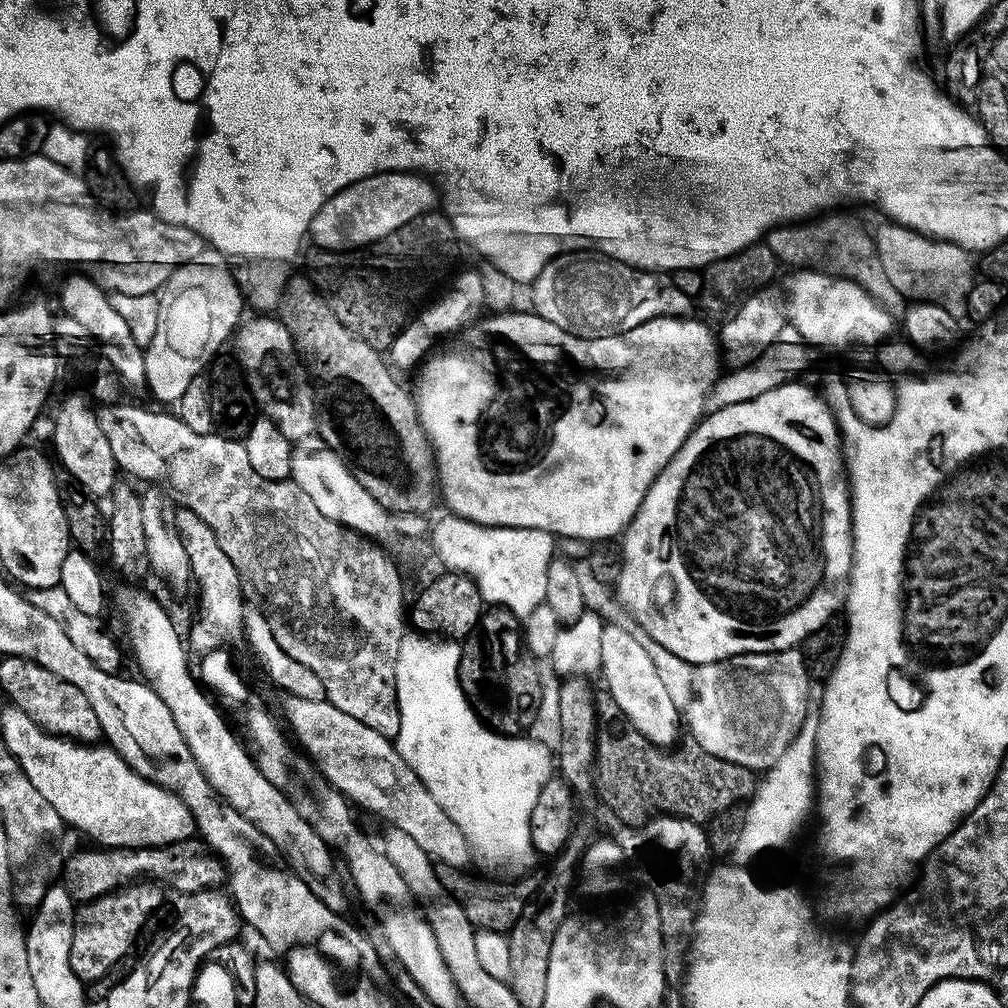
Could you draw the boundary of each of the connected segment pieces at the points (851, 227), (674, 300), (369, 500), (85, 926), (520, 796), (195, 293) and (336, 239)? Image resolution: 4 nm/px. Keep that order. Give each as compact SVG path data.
M828 212L823 215L822 219L812 218L801 221L799 224L780 225L777 228L772 228L765 237L764 243L781 265L788 264L796 266L792 268L802 268L809 265L806 263L814 259L816 254L822 250L821 246L812 238L832 238L832 241L828 244L829 258L826 262L827 265L825 265L827 271L860 284L888 311L901 311L904 306L904 297L892 285L882 267L875 253L875 239L871 235L867 236L858 221L846 218L838 213Z
M569 250L559 256L554 257L549 264L544 267L544 269L538 274L538 278L532 281L530 285L530 291L532 291L532 304L531 307L534 309L537 316L546 318L546 322L554 322L554 326L558 326L562 330L566 330L570 334L574 334L578 338L583 340L593 340L594 338L602 338L603 336L618 336L622 332L629 332L634 330L638 326L642 326L646 322L651 320L657 320L663 316L678 316L681 318L687 317L688 312L694 308L694 300L687 296L678 285L675 284L673 277L668 274L661 274L659 272L647 272L644 268L635 268L630 266L626 262L621 260L614 260L611 256L606 256L603 254L597 254L592 250Z
M311 435L305 440L295 441L290 479L302 486L302 490L306 490L314 506L318 506L318 510L322 510L326 518L336 520L369 538L389 535L389 513L360 485L358 478L354 478L352 468L344 463L344 459L333 448L329 448L323 439L316 439L315 435Z
M133 882L96 900L81 903L75 909L70 942L70 966L80 980L91 982L102 979L131 950L140 927L160 904L159 890L161 891L152 882Z
M412 630L402 638L402 646L398 646L398 658L396 659L396 701L400 704L400 733L395 737L394 743L400 750L400 756L412 767L414 774L434 794L434 802L446 810L448 817L454 821L462 830L464 837L468 839L473 857L480 860L486 858L487 862L496 865L500 872L524 872L532 863L538 859L538 853L529 838L530 814L538 802L538 794L542 786L553 779L554 776L554 756L548 753L548 748L544 744L539 744L536 740L527 740L527 735L505 736L501 733L492 731L483 720L476 714L475 708L468 700L468 696L460 685L460 649L461 645L452 638L439 638L435 640L435 635L421 634L419 631Z
M210 252L172 272L158 302L157 329L144 350L144 384L158 401L174 404L186 392L193 377L205 371L206 362L239 327L244 295L225 257Z
M379 172L376 176L354 182L327 200L322 210L314 214L310 240L320 250L359 250L375 240L386 238L386 234L414 222L420 216L428 215L437 204L438 188L431 179L410 172Z

